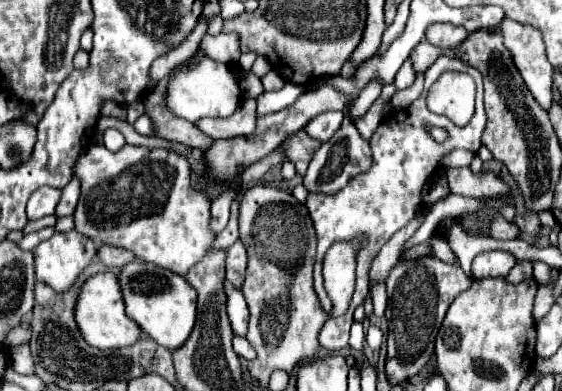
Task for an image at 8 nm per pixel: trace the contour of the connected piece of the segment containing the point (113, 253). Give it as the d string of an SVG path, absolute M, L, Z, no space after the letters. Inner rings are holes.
M102 245L98 251L98 257L108 267L124 267L126 263L136 261L136 257L132 257L130 251L122 249L122 247L110 247L110 245Z

